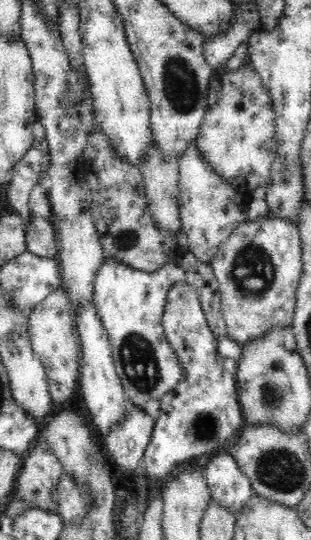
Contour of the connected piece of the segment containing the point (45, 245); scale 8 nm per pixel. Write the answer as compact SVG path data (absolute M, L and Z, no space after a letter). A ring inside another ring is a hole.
M36 215L25 227L27 252L32 252L41 258L55 259L58 254L58 236L52 219L44 219Z

